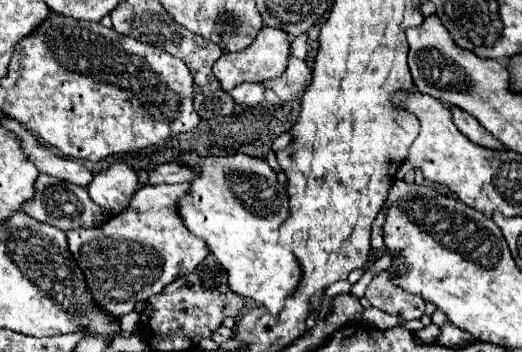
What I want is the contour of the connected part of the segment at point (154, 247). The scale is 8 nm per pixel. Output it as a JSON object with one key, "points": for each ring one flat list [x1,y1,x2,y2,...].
{"points":[[188,183,144,185,134,193,130,207,110,217,100,229,66,233,70,251,88,277,92,297,114,317,134,311,136,303,148,301,178,277,190,275,208,257,208,245,190,233,178,215,180,195,186,195,188,189]]}

